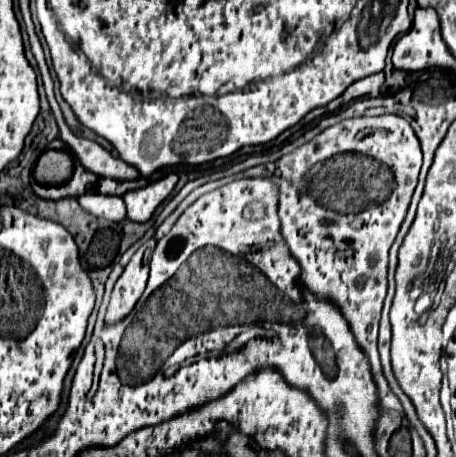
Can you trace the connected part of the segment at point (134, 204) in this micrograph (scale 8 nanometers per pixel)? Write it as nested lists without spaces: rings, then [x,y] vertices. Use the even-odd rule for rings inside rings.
[[[170,173],[168,177],[164,177],[156,183],[150,183],[142,189],[134,189],[134,191],[126,193],[124,203],[128,209],[128,219],[138,221],[138,223],[148,221],[154,215],[154,211],[158,209],[158,205],[172,193],[176,183],[178,183],[178,175]]]

